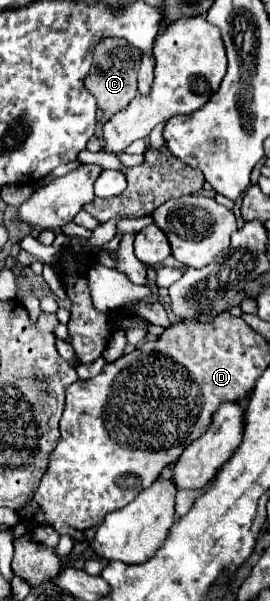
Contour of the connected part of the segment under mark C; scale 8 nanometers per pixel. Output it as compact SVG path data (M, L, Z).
M109 37L109 39L103 39L95 47L93 67L85 79L85 87L87 87L87 91L91 91L97 97L99 109L105 115L115 115L115 113L123 111L129 105L129 101L139 93L137 91L139 63L141 63L141 51L137 51L137 47L133 47L125 39Z

